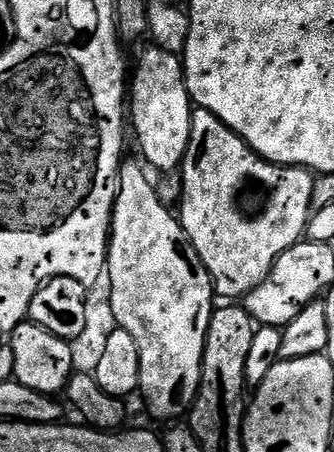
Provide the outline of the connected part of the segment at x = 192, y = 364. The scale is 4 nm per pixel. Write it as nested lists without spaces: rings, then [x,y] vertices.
[[[126,162],[118,170],[118,196],[114,199],[108,249],[110,312],[114,315],[113,323],[136,338],[136,346],[140,350],[140,396],[146,399],[156,419],[174,422],[189,413],[194,407],[194,399],[198,397],[204,346],[216,307],[216,293],[200,254],[196,254],[182,228],[181,219],[166,209],[165,202],[158,197],[157,190],[146,177],[147,169],[138,164]]]

